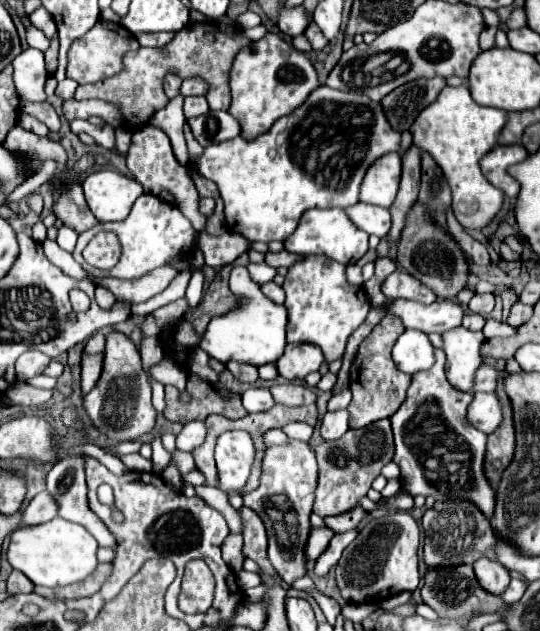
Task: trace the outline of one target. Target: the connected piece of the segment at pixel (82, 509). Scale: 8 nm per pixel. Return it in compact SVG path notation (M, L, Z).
M69 454L63 460L59 460L51 472L47 474L47 492L51 492L55 496L55 500L59 502L59 516L69 520L69 522L77 522L81 526L85 526L95 540L99 542L99 546L115 546L115 538L111 536L111 532L105 528L105 524L89 510L87 506L87 484L85 484L85 456L83 454Z

